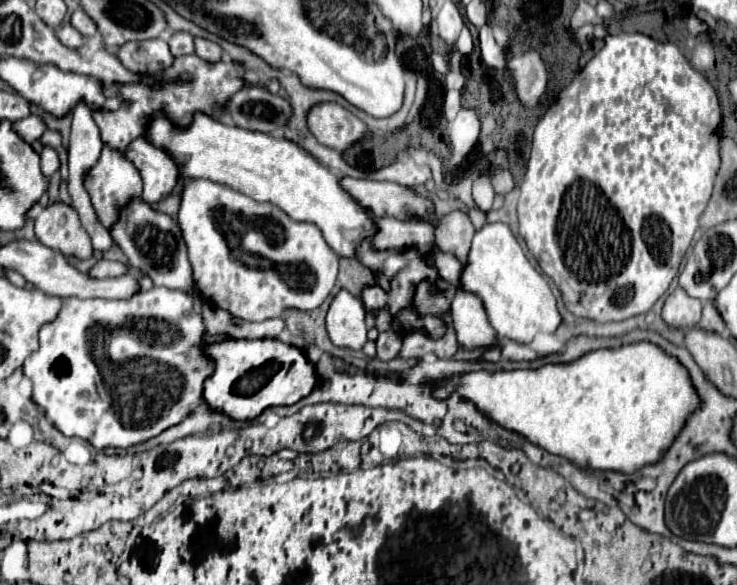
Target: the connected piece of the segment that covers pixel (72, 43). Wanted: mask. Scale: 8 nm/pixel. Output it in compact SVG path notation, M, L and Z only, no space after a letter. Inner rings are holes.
M71 23L61 25L59 31L57 31L57 37L59 37L59 41L61 41L65 47L73 47L73 49L77 49L77 47L81 47L81 45L85 43L85 37L83 37Z

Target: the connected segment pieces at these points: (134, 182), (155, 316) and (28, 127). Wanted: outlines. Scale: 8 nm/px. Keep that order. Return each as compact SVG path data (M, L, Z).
M103 147L99 163L89 171L89 177L85 179L85 189L91 195L93 207L95 207L97 215L101 217L101 223L109 229L113 225L113 221L117 221L117 205L125 205L133 197L139 197L141 189L143 189L143 181L141 181L137 167L129 159L125 159L125 155L109 149L109 147Z
M153 287L131 299L65 297L55 321L41 327L39 343L39 351L23 363L23 373L33 383L33 401L63 435L81 437L99 451L127 449L179 425L203 403L203 381L213 375L213 361L205 355L203 317L193 311L191 297L179 289Z
M29 115L21 121L15 121L13 125L17 125L17 133L21 133L21 137L25 137L25 141L29 141L29 143L33 143L35 139L41 139L41 135L47 129L43 119L37 115Z

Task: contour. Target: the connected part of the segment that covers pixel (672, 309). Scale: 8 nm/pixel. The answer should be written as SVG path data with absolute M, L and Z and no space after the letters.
M677 287L663 305L661 317L669 327L675 329L693 329L699 325L701 319L701 301L689 297L681 287Z

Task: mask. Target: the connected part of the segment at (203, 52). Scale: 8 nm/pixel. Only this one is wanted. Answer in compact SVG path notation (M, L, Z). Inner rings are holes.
M195 37L195 53L207 61L219 61L223 57L221 45L209 39L201 39L201 37Z

